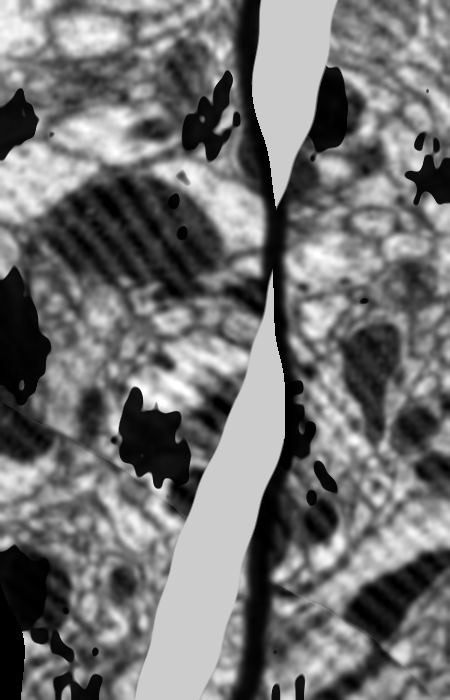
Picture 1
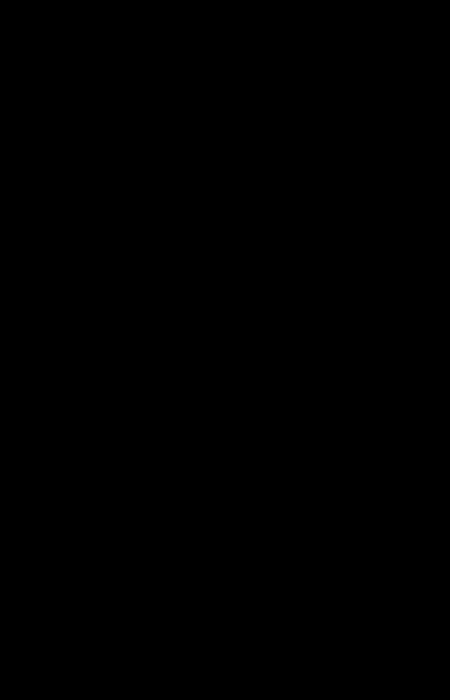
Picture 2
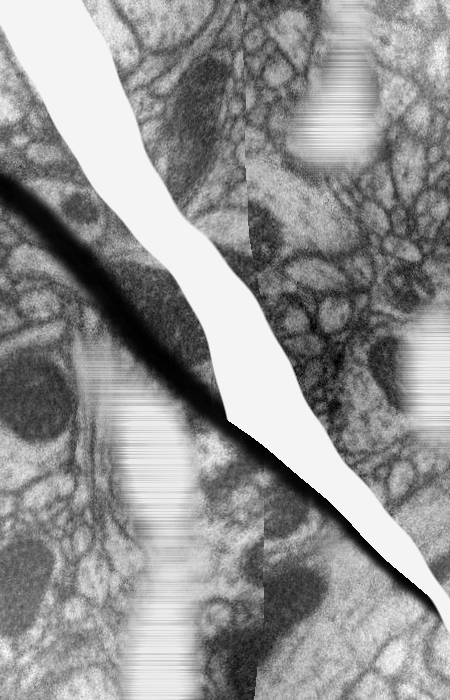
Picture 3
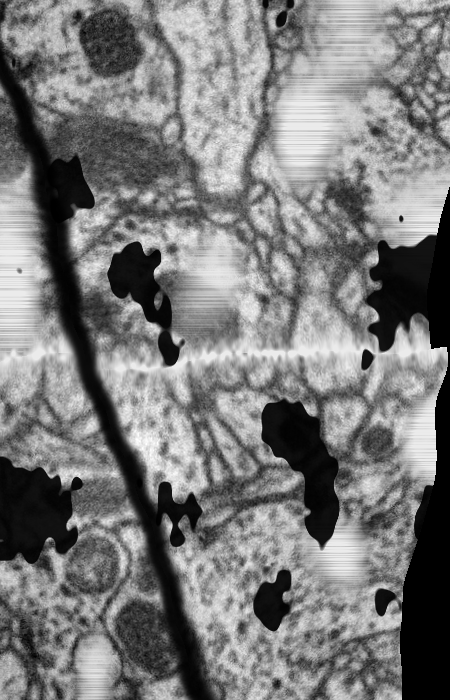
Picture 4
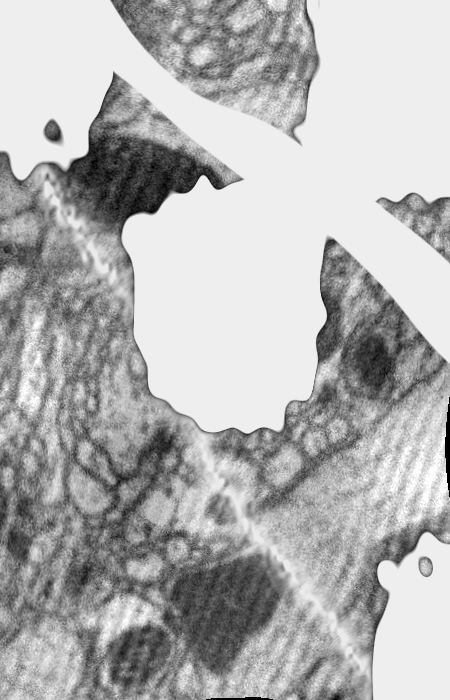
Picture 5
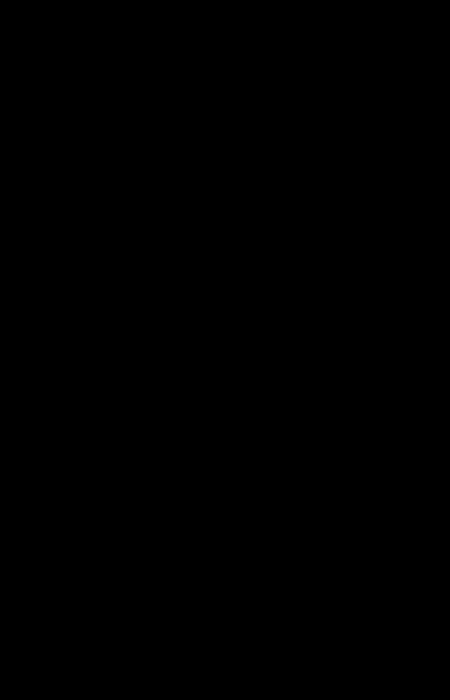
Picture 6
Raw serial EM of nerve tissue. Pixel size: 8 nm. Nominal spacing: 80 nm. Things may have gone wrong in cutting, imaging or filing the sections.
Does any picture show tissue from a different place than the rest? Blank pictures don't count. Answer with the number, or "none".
4

